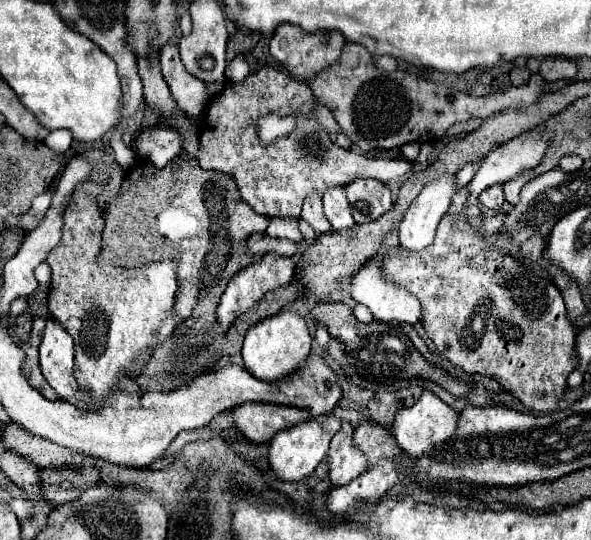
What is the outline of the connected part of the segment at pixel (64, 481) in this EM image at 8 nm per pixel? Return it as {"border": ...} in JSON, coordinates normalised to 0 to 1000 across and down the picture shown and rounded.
{"border":[[[96,865],[96,869],[69,869],[69,906],[73,920],[96,935],[96,909],[100,906],[120,906],[130,902],[130,891],[164,891],[164,869],[117,869],[117,865]]]}

